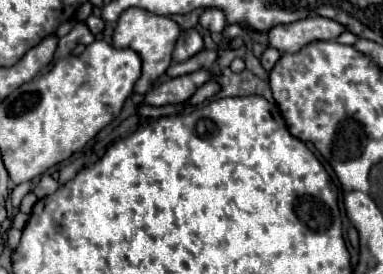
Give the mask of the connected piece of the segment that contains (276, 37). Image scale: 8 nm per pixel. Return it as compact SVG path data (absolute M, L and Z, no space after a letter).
M307 17L289 25L275 25L269 31L269 45L281 53L297 53L313 41L335 41L345 31L337 21L325 17Z

